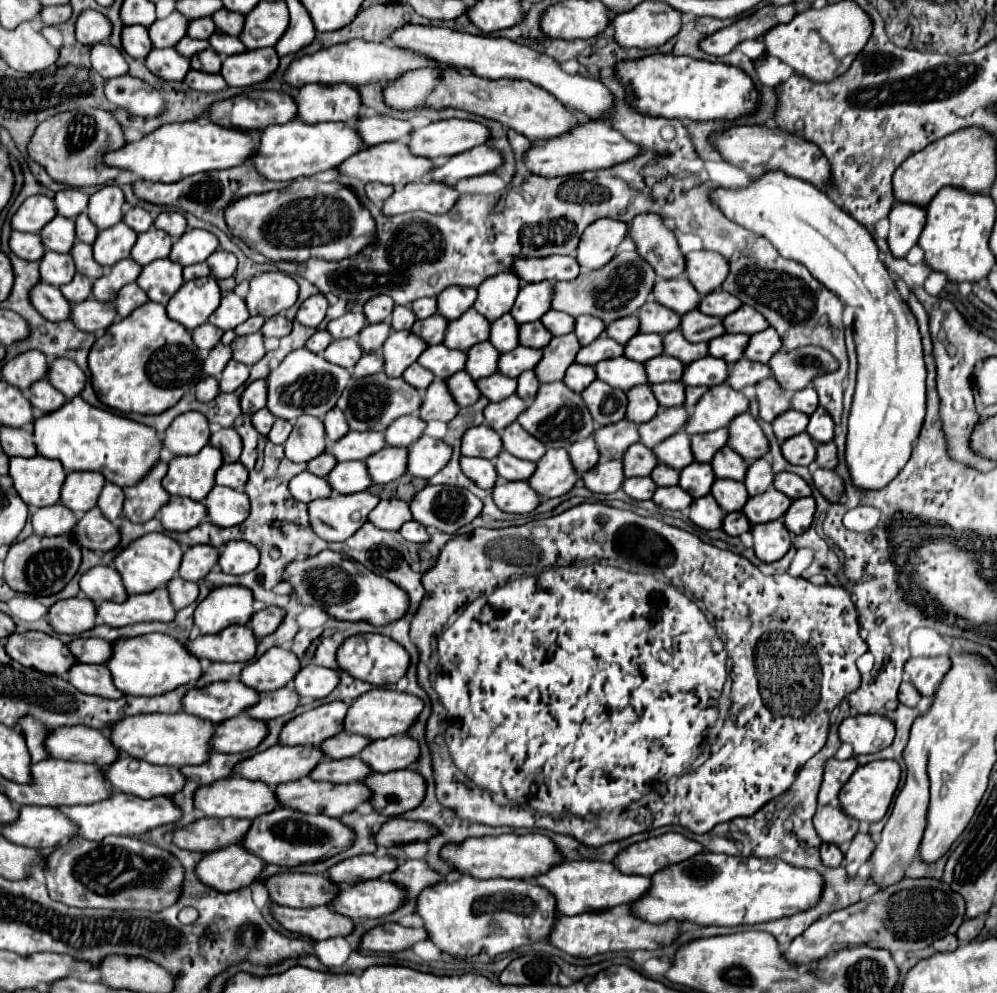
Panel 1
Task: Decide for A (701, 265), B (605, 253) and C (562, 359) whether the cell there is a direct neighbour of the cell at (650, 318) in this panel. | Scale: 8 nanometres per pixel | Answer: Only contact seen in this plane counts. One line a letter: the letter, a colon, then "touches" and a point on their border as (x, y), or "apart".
A: apart
B: apart
C: apart

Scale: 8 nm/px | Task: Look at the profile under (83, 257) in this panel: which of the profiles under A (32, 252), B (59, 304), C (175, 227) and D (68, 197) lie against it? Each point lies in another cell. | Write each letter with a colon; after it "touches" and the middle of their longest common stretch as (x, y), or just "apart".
A: apart
B: apart
C: apart
D: apart

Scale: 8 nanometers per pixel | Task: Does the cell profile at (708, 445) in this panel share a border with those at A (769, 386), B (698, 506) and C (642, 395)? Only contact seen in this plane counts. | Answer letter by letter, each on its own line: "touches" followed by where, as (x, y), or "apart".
A: apart
B: apart
C: apart

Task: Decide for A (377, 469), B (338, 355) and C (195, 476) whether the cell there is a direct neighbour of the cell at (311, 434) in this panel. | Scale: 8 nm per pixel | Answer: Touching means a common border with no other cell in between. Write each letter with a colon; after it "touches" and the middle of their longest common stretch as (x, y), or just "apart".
A: apart
B: apart
C: apart

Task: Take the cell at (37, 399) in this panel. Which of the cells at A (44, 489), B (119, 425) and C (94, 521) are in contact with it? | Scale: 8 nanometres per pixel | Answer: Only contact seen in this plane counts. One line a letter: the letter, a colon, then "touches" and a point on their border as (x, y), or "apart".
A: apart
B: touches (54, 409)
C: apart

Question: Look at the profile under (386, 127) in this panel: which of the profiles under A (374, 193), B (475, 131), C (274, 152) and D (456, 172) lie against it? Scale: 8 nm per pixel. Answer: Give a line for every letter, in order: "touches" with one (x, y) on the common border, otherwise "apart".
A: apart
B: touches (409, 133)
C: touches (359, 136)
D: apart

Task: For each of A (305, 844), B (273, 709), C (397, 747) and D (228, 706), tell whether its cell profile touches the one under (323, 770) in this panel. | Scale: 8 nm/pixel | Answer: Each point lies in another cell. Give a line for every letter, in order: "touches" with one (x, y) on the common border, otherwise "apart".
A: apart
B: apart
C: touches (364, 762)
D: apart

